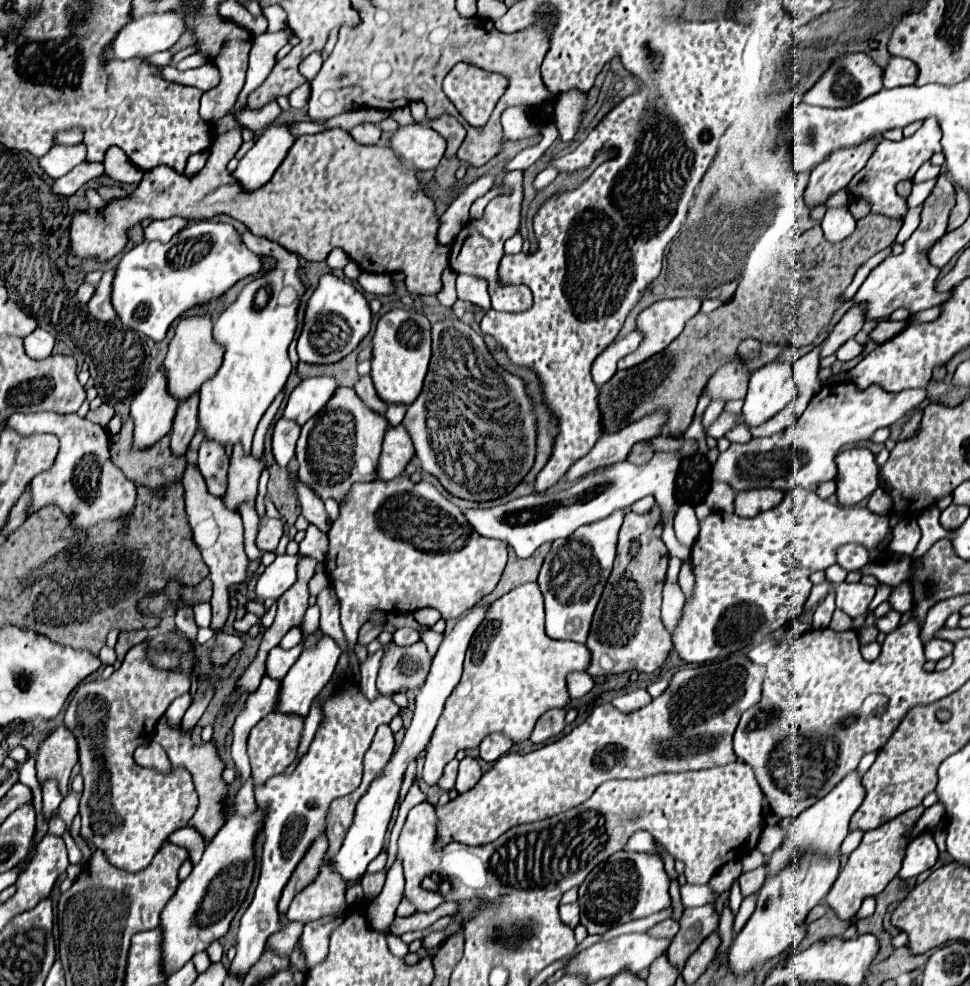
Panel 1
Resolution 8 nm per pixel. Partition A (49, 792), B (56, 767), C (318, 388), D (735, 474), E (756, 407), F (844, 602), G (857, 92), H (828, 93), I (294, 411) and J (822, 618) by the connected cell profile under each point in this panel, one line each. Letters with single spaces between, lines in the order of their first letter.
A
B
C I
D
E
F
G H
J

